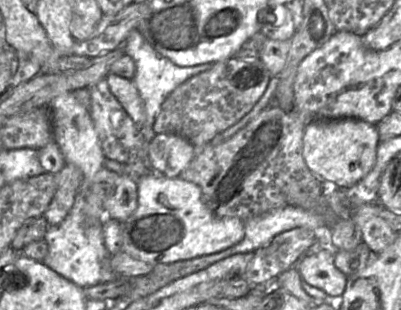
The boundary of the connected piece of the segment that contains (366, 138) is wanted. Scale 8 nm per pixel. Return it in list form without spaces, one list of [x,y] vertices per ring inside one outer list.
[[[315,120],[305,127],[303,159],[310,171],[329,187],[347,188],[362,180],[371,170],[379,142],[377,125],[364,120]]]

